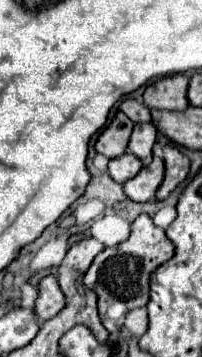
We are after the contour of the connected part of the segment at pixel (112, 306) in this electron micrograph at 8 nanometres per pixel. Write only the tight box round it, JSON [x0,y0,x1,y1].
[84,214,174,334]

